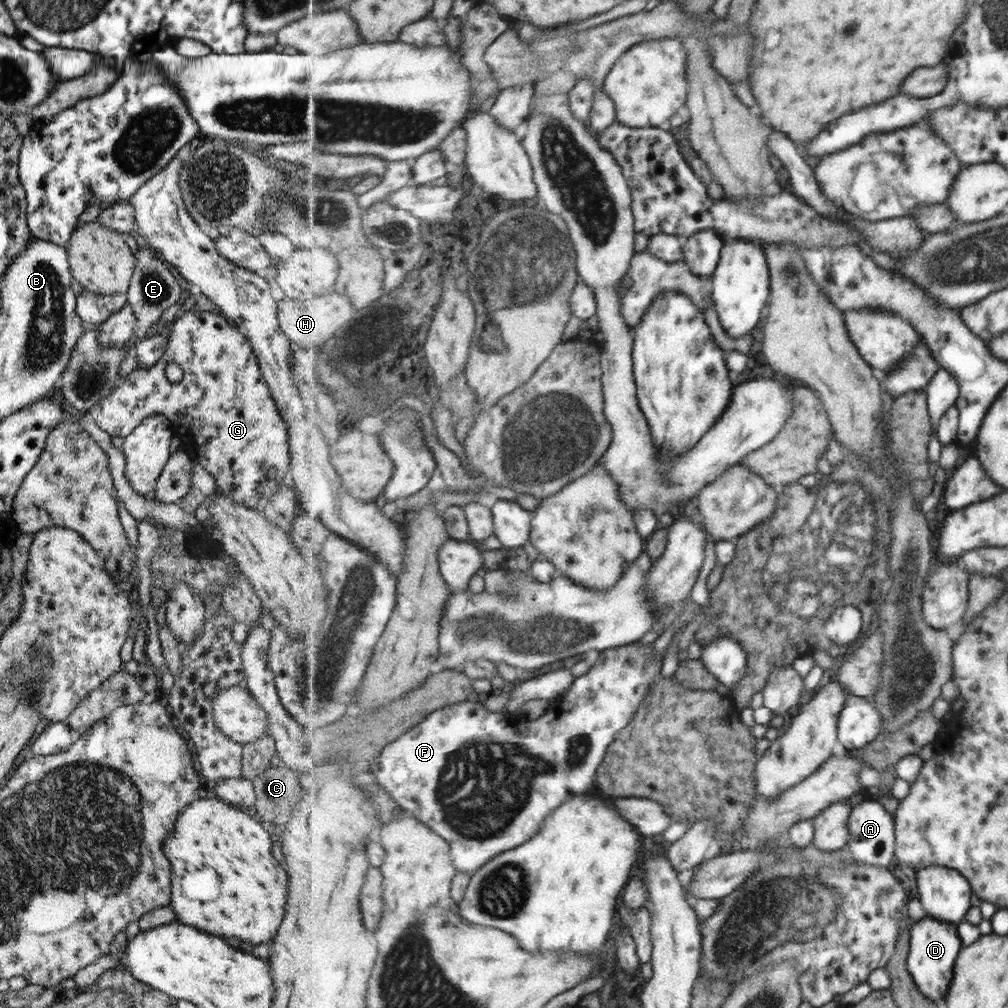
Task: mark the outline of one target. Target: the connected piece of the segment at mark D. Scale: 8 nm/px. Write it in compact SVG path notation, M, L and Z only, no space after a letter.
M931 917L911 925L911 950L907 966L916 986L929 1000L945 999L954 982L955 965L962 952L961 948L964 949L956 926Z

